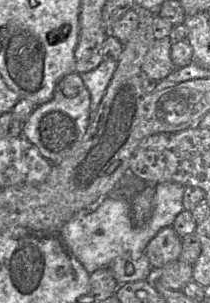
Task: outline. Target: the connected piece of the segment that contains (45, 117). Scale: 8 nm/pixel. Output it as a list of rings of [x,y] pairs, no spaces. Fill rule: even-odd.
[[[72,72],[57,84],[53,98],[38,105],[23,125],[23,136],[52,164],[60,163],[82,140],[90,122],[90,94],[81,74]]]

